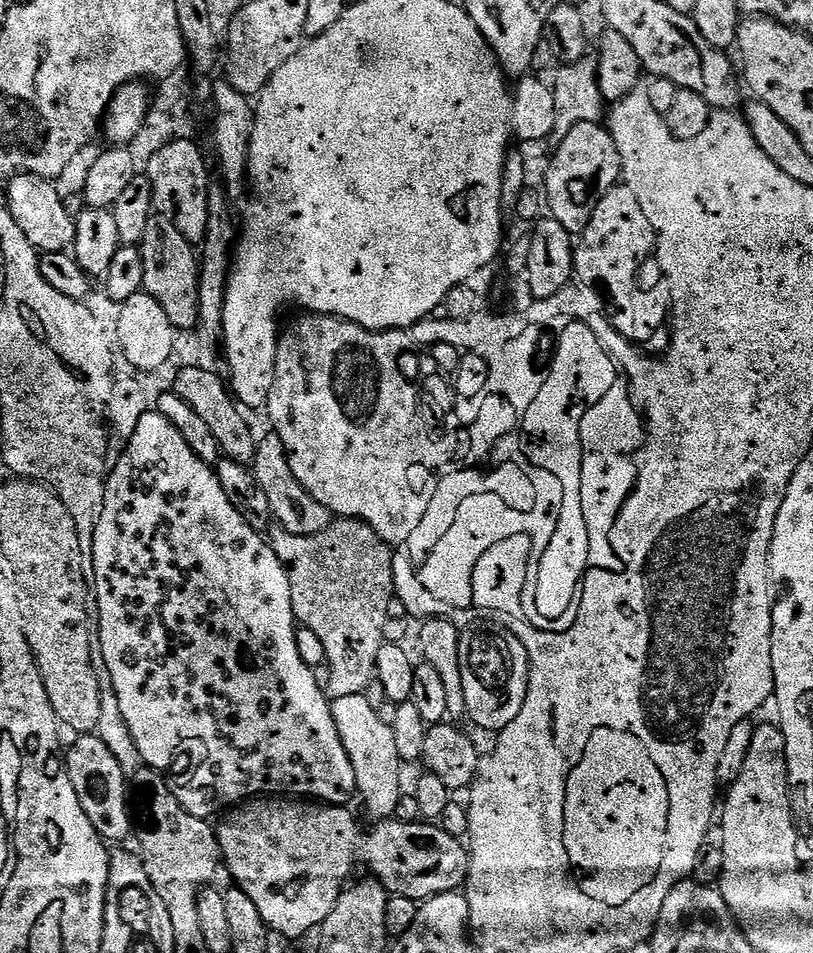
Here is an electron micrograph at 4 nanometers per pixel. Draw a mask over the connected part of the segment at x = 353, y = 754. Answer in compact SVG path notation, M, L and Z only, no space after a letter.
M363 695L332 700L332 717L338 726L342 746L346 746L346 754L350 754L350 762L354 766L359 799L364 799L365 806L376 815L376 818L392 818L396 815L396 807L402 795L402 761L398 754L393 728L382 722L377 705L373 702L371 704L368 699L367 695Z

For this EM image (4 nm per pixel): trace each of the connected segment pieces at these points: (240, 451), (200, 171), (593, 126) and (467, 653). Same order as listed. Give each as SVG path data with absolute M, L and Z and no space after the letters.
M181 367L181 372L176 376L174 390L194 409L199 416L210 426L210 431L214 438L218 438L221 453L227 459L238 462L239 464L251 465L256 456L256 444L252 432L248 429L248 420L243 416L241 405L234 399L226 380L216 372L196 368Z
M195 139L174 140L150 158L146 175L152 187L152 206L191 242L203 241L206 230L207 188L210 181L204 156Z
M582 122L562 138L560 144L555 145L556 153L552 156L552 161L548 164L548 173L544 176L544 188L548 191L548 208L550 216L556 219L571 234L579 234L586 230L598 202L612 188L617 187L621 179L620 155L618 146L614 146L614 138L607 127L603 128L600 122Z
M473 626L461 631L458 658L462 666L464 712L480 728L498 734L522 710L528 693L528 651L507 627Z

